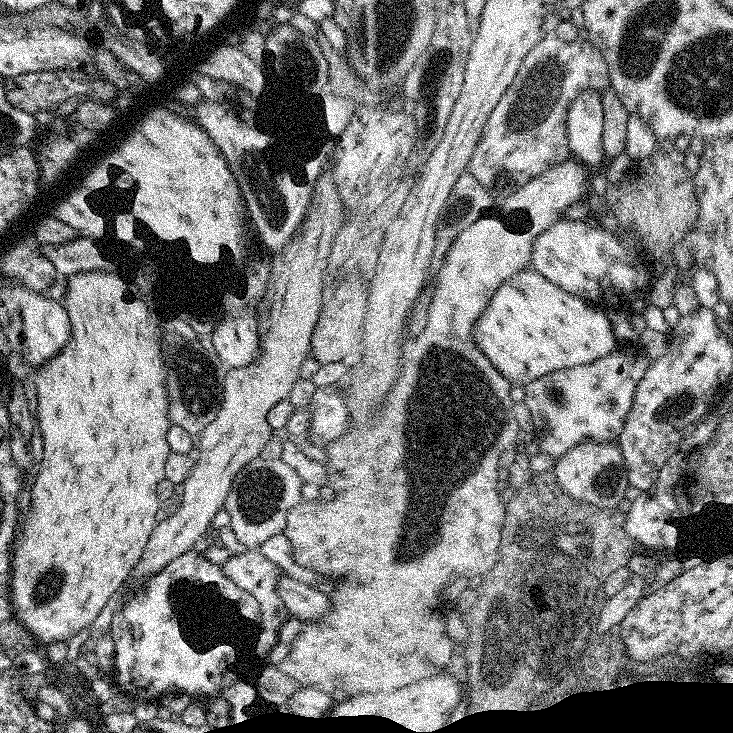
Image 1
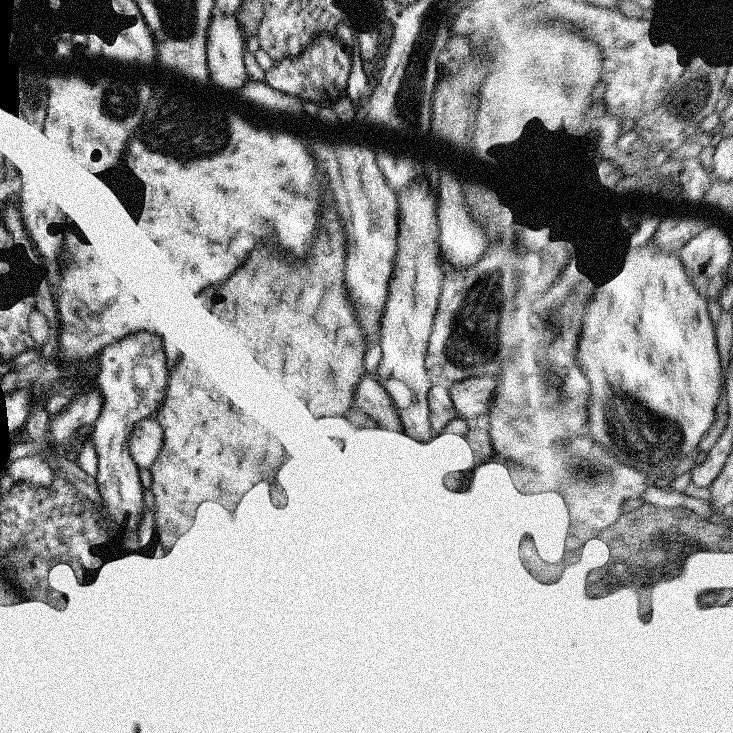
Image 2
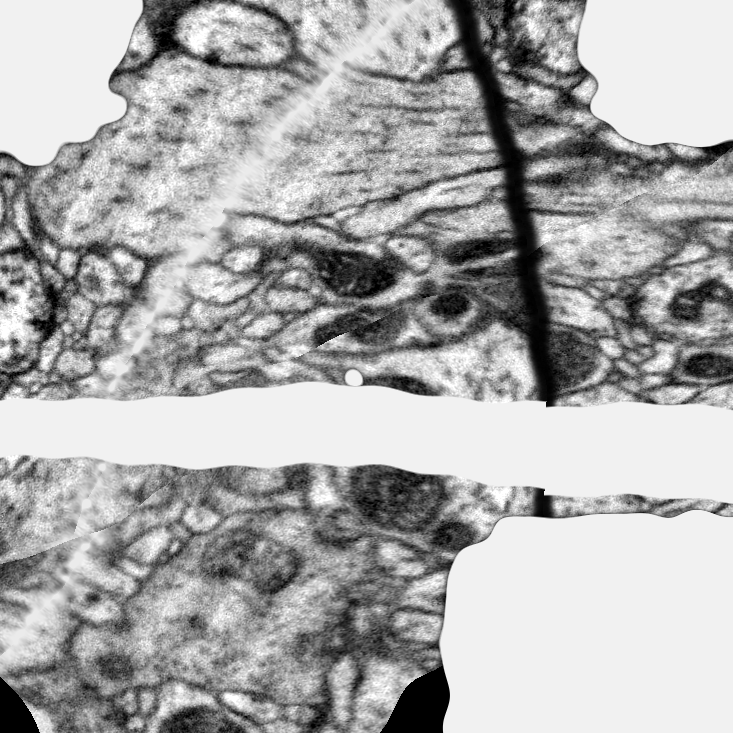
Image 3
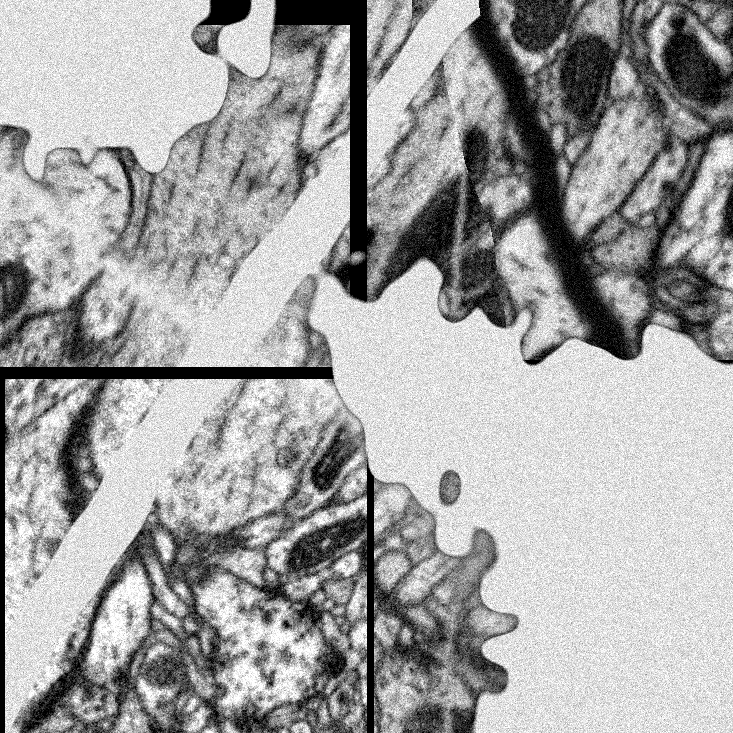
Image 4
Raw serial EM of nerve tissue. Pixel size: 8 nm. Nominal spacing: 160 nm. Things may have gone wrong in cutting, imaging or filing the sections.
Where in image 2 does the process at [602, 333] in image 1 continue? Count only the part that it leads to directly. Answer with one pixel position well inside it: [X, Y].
[651, 350]

